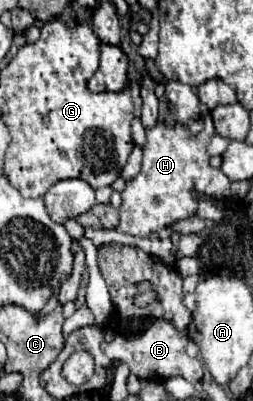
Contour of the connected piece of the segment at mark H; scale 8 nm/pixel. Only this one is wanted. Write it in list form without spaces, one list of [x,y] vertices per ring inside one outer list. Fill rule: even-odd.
[[[205,115],[205,127],[197,137],[189,137],[189,131],[183,125],[167,127],[157,123],[153,129],[147,129],[147,145],[143,147],[141,171],[135,179],[127,181],[123,189],[121,219],[117,231],[129,233],[135,237],[155,237],[157,229],[167,227],[175,221],[195,215],[197,201],[201,197],[225,199],[229,197],[229,179],[221,169],[209,165],[207,145],[215,135],[215,127],[209,115]]]

